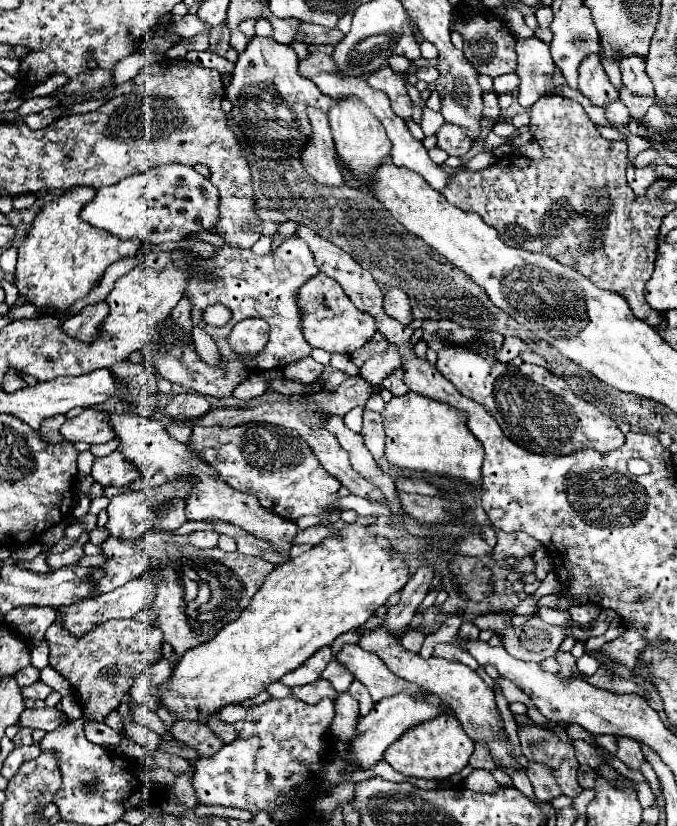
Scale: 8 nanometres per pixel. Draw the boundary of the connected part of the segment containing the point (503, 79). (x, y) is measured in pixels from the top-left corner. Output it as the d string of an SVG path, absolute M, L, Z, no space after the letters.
M504 74L504 76L498 76L494 78L494 88L498 92L506 92L506 90L518 90L518 76L516 74Z

